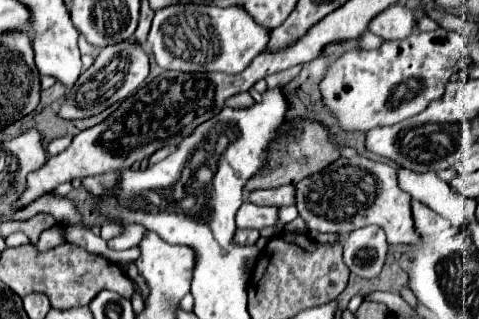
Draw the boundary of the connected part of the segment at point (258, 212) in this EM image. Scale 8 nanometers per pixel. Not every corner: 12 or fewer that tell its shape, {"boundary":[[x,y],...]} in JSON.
{"boundary":[[243,202],[237,212],[239,228],[279,228],[275,206]]}

